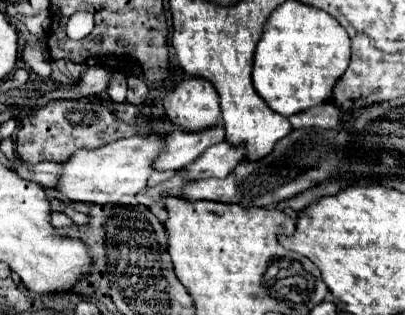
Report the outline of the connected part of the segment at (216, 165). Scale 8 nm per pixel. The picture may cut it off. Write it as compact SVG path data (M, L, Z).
M229 142L215 144L203 152L193 164L189 164L181 174L189 180L201 178L227 178L233 168L245 158L245 146L233 146Z

